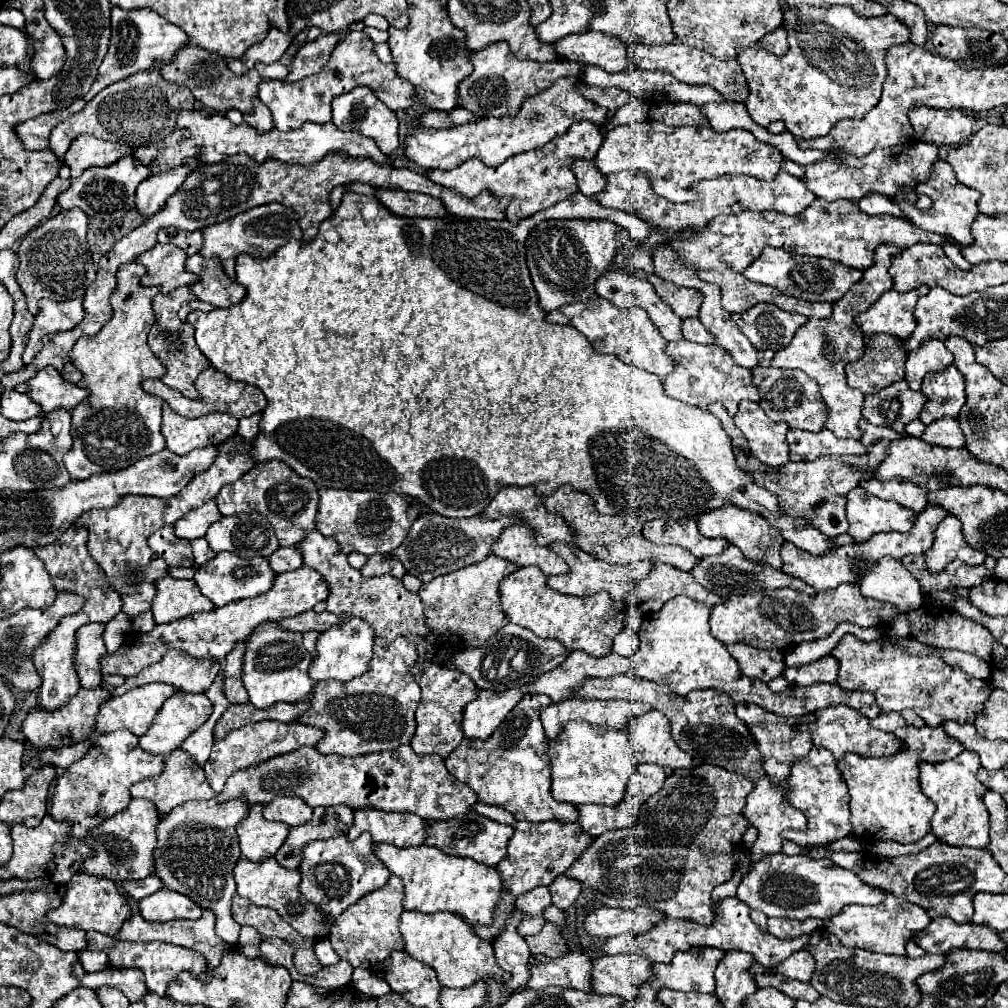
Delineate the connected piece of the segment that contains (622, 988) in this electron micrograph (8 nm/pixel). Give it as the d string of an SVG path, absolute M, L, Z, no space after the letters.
M618 954L594 958L592 984L596 994L614 994L630 1002L638 988L652 978L652 964L638 954Z

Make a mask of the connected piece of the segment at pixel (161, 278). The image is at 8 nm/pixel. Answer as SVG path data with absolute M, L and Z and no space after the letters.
M156 244L152 250L146 250L136 258L138 264L146 268L146 274L142 276L144 286L162 286L162 292L172 292L184 284L196 284L198 278L194 278L190 272L186 272L184 262L188 254L174 246L174 244Z

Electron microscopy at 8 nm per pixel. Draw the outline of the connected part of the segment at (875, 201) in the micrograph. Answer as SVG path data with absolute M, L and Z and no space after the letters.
M867 194L862 200L860 200L860 202L858 202L858 206L860 206L860 210L866 212L868 216L890 214L890 216L896 216L896 218L904 218L904 220L908 220L908 218L904 216L904 212L898 210L896 204L894 204L890 198L886 198L886 196L880 194Z

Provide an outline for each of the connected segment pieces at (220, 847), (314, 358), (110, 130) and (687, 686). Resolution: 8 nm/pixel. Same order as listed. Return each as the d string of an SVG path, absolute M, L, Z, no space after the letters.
M192 800L186 802L174 812L166 814L160 824L158 824L158 848L154 852L156 856L156 874L164 882L166 888L176 890L180 894L186 894L192 898L202 910L210 910L216 914L216 934L228 944L228 946L238 946L238 934L240 934L240 924L234 922L230 904L236 894L236 884L234 884L234 864L240 860L240 844L236 836L236 826L240 824L242 818L248 816L248 804L246 800L228 800L228 802L216 802L212 800Z
M348 192L348 194L344 194L340 206L332 212L332 216L330 216L326 222L322 222L322 226L320 226L320 230L318 230L318 236L316 236L314 240L310 240L310 242L290 240L290 244L282 246L282 248L280 248L272 258L268 258L268 260L256 260L256 258L252 258L252 256L248 256L248 254L240 254L240 256L238 256L238 262L236 262L236 280L240 280L240 284L248 290L248 292L246 292L246 298L244 298L240 304L236 304L236 306L232 306L232 308L226 308L226 310L212 310L212 312L200 312L200 310L196 310L196 312L190 312L186 320L194 326L194 338L196 338L196 344L198 344L198 348L202 350L202 354L212 362L214 368L222 370L222 372L224 372L228 378L232 378L232 380L240 380L240 382L248 382L248 384L258 386L258 388L264 392L266 400L268 400L268 406L266 406L266 410L262 412L260 434L252 440L252 454L254 454L254 460L258 460L258 462L266 462L266 460L282 460L282 462L286 462L286 464L288 464L298 476L310 478L310 480L314 480L314 482L318 482L318 484L324 484L326 488L376 490L376 492L390 492L390 490L392 490L392 492L398 492L398 494L406 494L406 496L418 498L424 506L432 508L434 512L438 512L440 516L446 516L446 518L470 518L470 516L474 516L474 514L480 514L480 512L490 504L490 500L498 494L498 490L500 490L502 486L532 486L532 484L536 484L536 490L538 490L538 494L541 496L550 496L554 490L558 490L560 486L568 484L568 486L572 486L574 490L586 492L586 494L594 500L594 506L596 506L596 510L598 510L600 514L634 516L634 518L644 518L644 520L654 520L654 518L672 518L672 520L678 520L678 518L686 518L686 516L690 516L690 518L698 518L702 512L716 510L716 508L720 508L720 506L724 506L724 504L734 504L734 506L738 506L738 508L752 510L752 512L764 516L764 518L766 518L776 530L780 530L780 534L782 534L788 542L792 542L794 546L798 546L798 548L804 550L804 552L810 552L810 554L816 554L816 556L818 556L818 554L826 554L828 550L832 550L832 548L834 548L834 542L832 542L826 534L822 534L818 528L814 528L810 520L806 520L806 518L802 518L802 516L790 516L790 514L782 512L782 508L780 508L780 504L778 504L778 496L776 496L774 492L768 492L766 488L758 486L758 484L754 482L754 478L752 478L748 472L744 472L742 468L738 468L738 464L736 464L736 456L734 456L734 452L732 452L732 440L730 440L730 436L724 432L724 428L720 426L720 420L718 420L716 416L712 416L708 410L702 410L702 408L698 408L698 406L688 406L688 404L684 404L684 402L678 402L678 400L666 396L664 386L662 386L662 382L660 382L658 376L654 376L654 374L650 374L650 372L646 372L646 370L640 370L640 368L636 368L636 366L632 366L632 364L626 364L626 362L618 360L616 356L610 356L610 354L598 354L598 352L592 348L592 344L590 344L590 342L588 342L588 340L586 340L576 328L560 326L560 324L548 324L548 322L544 320L544 312L542 312L542 308L538 306L538 296L536 296L536 290L534 290L532 280L530 280L530 276L528 276L528 268L526 268L526 246L524 246L524 242L526 242L526 236L530 234L530 230L532 230L538 222L542 222L542 220L546 220L546 218L606 218L606 220L610 220L610 222L614 222L614 224L624 226L624 228L630 232L630 236L632 236L634 240L646 240L646 236L650 236L650 234L648 234L648 228L646 228L646 222L642 222L638 216L628 214L628 212L622 212L622 210L602 208L602 204L594 202L594 198L582 196L580 192L576 192L574 196L562 200L560 204L556 204L556 206L552 206L552 208L548 208L548 210L536 212L536 216L530 216L530 218L522 220L522 222L516 224L516 226L510 224L510 222L506 222L506 220L502 220L502 222L494 222L494 220L492 220L492 222L486 222L486 220L476 220L476 218L474 218L474 220L468 220L468 218L458 218L458 216L444 216L444 218L400 218L400 216L396 216L396 214L390 214L390 212L384 208L384 204L380 204L374 196L362 196L362 194Z
M156 68L146 70L126 80L110 84L110 88L104 88L102 92L98 92L94 100L86 104L84 110L70 116L62 124L58 124L50 134L50 150L62 162L72 140L82 134L92 134L100 140L130 144L132 148L154 144L174 132L176 118L182 110L194 110L194 106L196 106L196 100L188 88L164 80L160 70Z
M676 596L664 604L656 614L644 618L640 630L640 648L630 658L632 668L628 674L654 680L656 684L668 686L674 694L686 696L692 690L716 688L726 692L734 702L752 702L778 716L804 716L830 706L852 706L866 718L880 716L880 708L870 692L846 692L838 684L814 684L814 686L788 686L784 692L772 692L762 680L744 676L738 662L730 656L726 646L710 634L708 628L710 608L702 602L690 600L688 596Z

